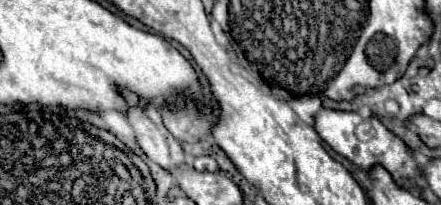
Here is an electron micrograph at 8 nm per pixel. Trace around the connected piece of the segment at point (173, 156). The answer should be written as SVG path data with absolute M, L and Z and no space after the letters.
M123 88L119 92L125 96L127 104L131 106L127 112L127 120L133 126L137 134L137 142L141 150L147 154L147 158L151 158L167 172L175 172L177 168L181 168L185 164L185 152L181 144L171 136L171 132L163 126L159 110L153 106L149 106L147 110L139 110L135 106L137 104L135 94Z

